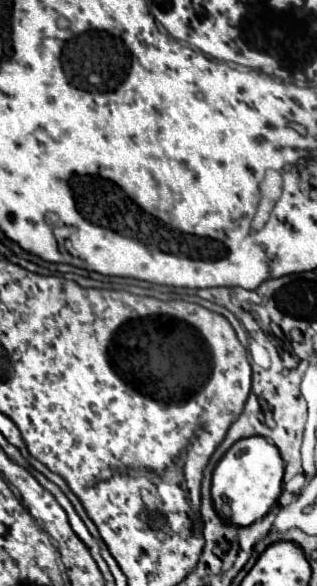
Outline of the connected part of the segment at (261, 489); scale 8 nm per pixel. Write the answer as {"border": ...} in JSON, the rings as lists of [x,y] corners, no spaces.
{"border":[[[249,436],[237,440],[221,458],[213,472],[213,502],[217,512],[221,512],[223,498],[227,498],[231,506],[229,522],[235,526],[249,526],[255,520],[263,518],[271,506],[275,506],[283,486],[283,458],[279,448],[271,444],[263,436]]]}

